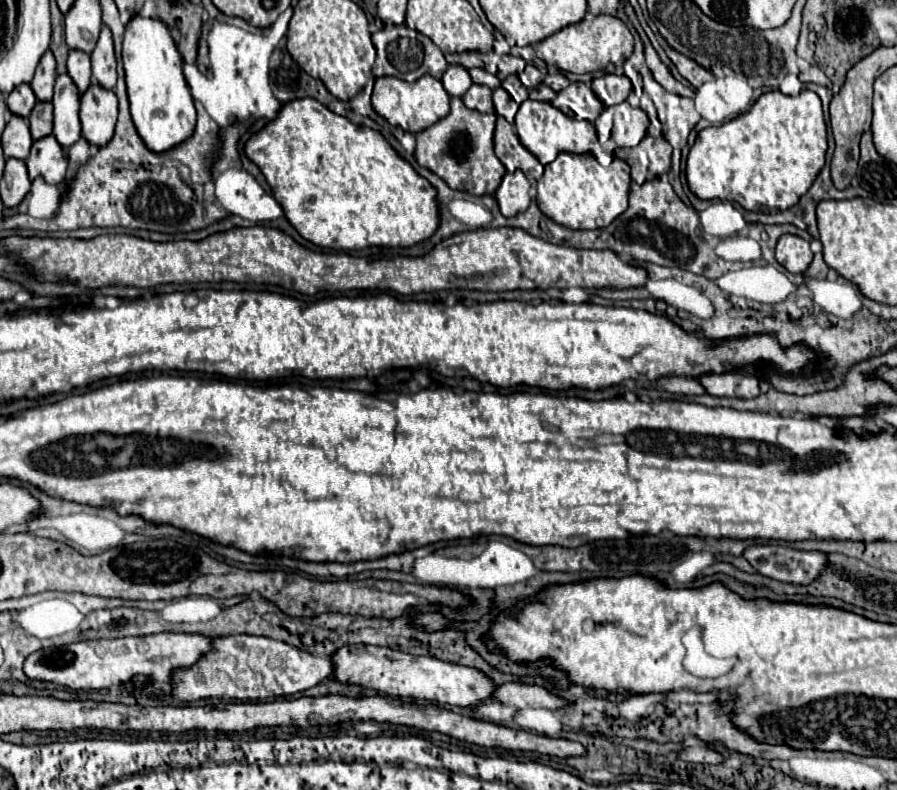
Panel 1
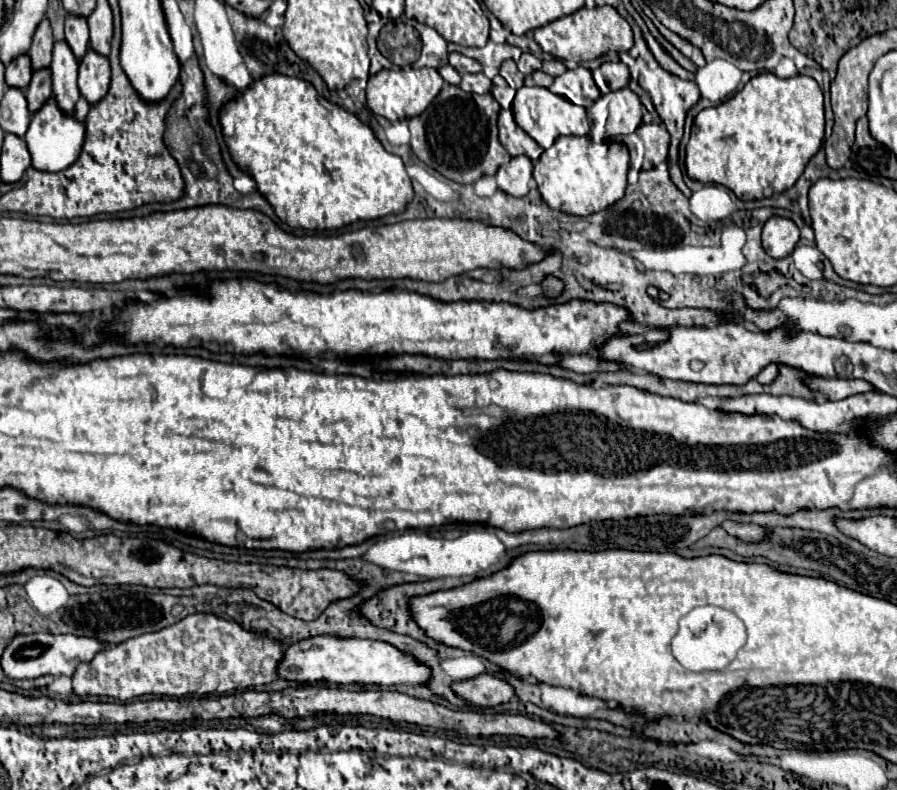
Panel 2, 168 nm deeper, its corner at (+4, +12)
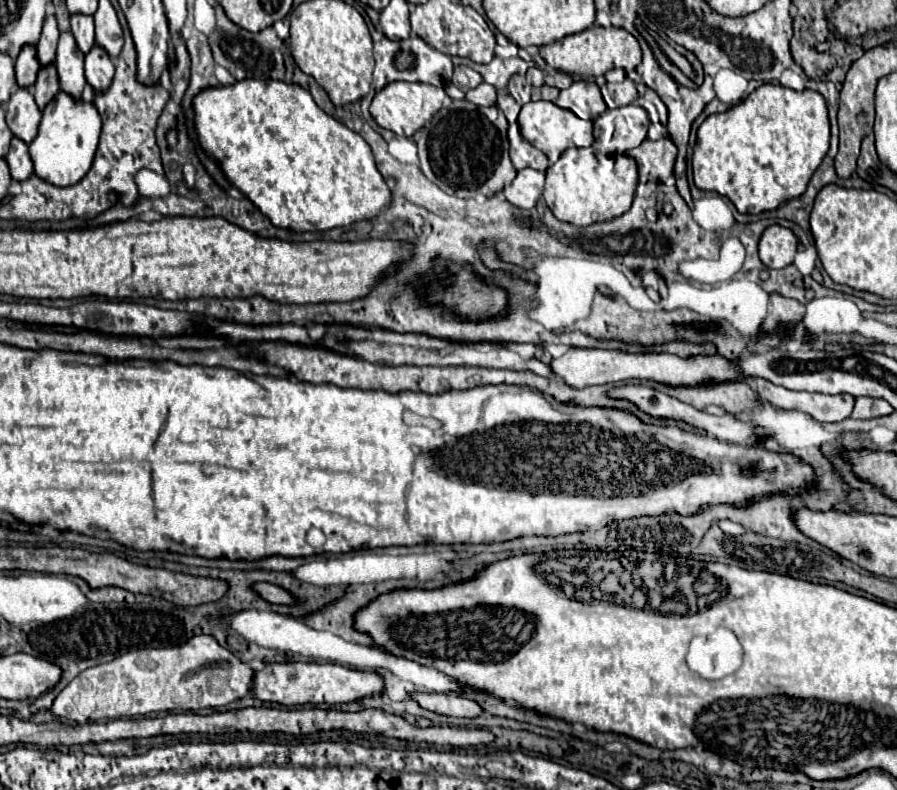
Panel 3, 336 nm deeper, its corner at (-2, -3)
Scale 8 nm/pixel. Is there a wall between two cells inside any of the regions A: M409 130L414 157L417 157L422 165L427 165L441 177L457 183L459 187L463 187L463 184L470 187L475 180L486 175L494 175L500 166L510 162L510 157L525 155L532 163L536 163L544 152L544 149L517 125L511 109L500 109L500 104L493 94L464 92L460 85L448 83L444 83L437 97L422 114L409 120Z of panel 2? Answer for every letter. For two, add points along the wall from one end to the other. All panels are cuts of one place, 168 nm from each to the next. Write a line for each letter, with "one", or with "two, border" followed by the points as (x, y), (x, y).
A: two, border (500, 109), (497, 117), (497, 135), (500, 144), (510, 156)

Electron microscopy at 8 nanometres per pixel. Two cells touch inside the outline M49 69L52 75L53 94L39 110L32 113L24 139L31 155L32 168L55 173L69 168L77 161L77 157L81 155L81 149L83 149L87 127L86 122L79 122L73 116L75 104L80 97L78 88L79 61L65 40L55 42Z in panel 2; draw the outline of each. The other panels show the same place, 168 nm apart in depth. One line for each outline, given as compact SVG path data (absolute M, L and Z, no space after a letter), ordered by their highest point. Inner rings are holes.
M65 40L55 42L49 69L52 75L52 95L54 99L57 99L58 107L62 112L73 114L75 104L80 97L79 61Z
M51 95L39 110L32 113L31 122L24 135L31 155L32 168L51 173L69 168L81 155L86 129L86 122L79 122L73 114L62 112L57 105L57 99Z

